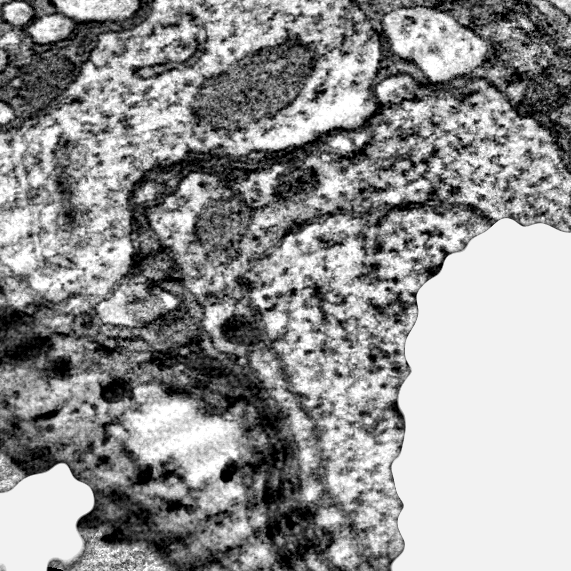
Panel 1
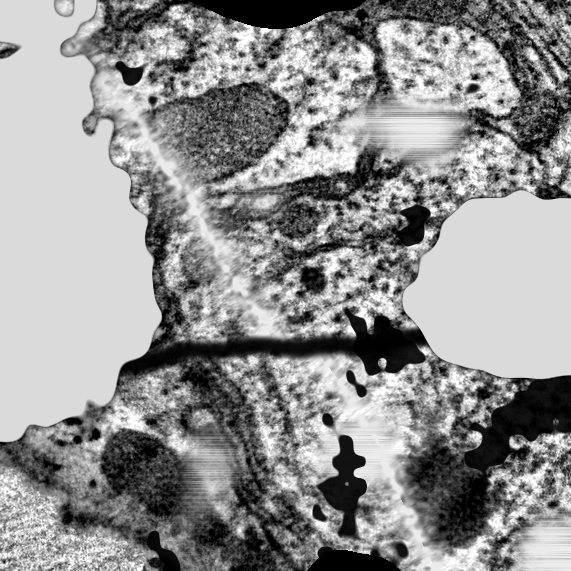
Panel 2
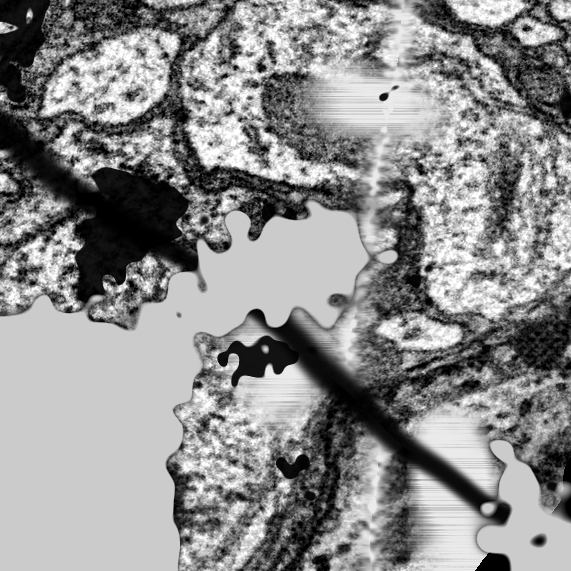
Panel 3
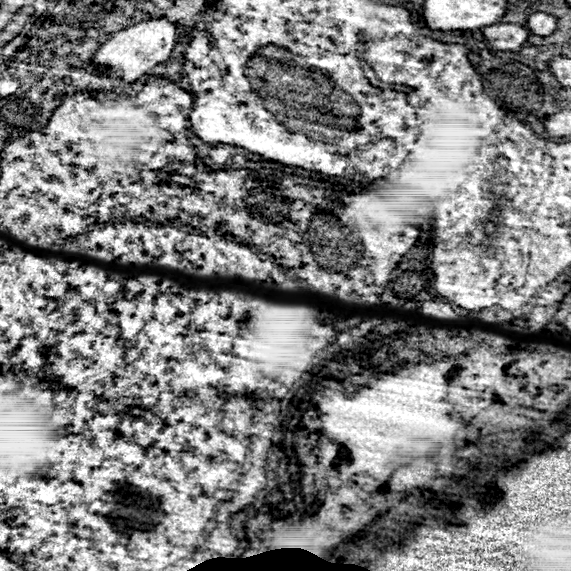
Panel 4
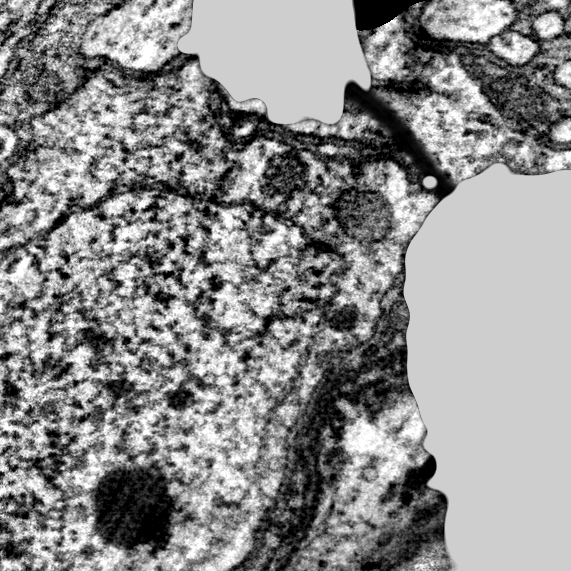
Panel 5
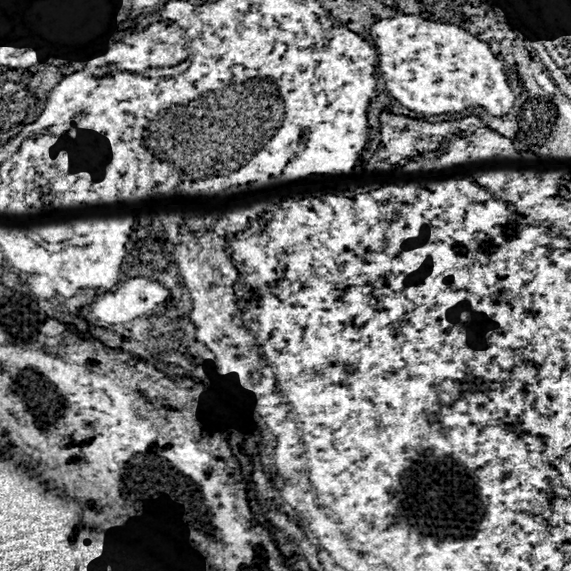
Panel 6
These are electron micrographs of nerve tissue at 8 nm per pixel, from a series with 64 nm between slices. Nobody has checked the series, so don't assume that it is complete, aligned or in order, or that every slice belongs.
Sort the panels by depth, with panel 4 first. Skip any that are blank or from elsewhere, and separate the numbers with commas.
4, 1, 5, 3, 6, 2

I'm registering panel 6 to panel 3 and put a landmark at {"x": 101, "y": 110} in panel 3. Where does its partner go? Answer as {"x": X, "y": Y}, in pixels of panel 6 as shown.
{"x": 450, "y": 98}

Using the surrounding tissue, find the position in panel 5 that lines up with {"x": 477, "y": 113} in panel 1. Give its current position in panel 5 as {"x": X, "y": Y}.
{"x": 106, "y": 98}

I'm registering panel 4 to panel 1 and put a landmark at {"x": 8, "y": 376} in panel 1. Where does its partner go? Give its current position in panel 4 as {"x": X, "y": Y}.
{"x": 567, "y": 359}

